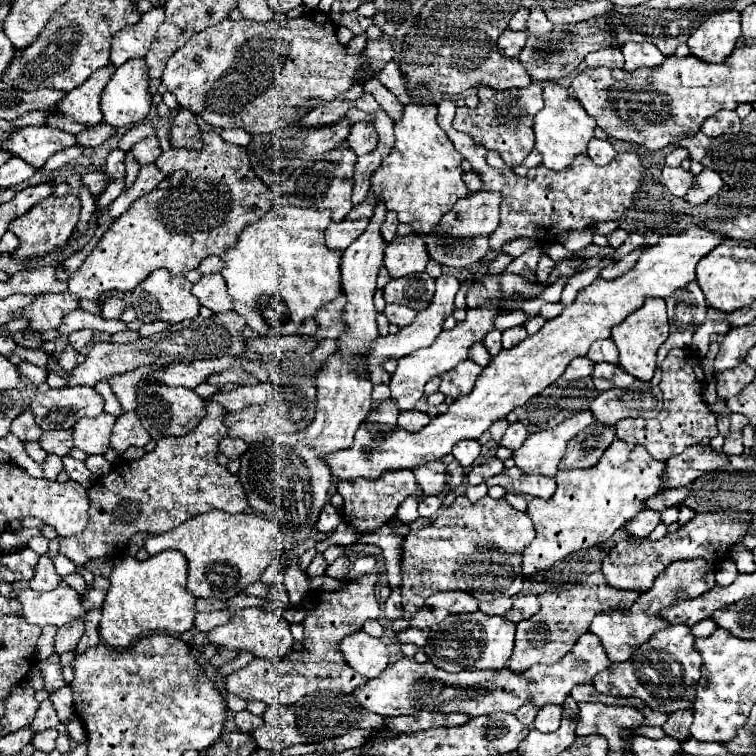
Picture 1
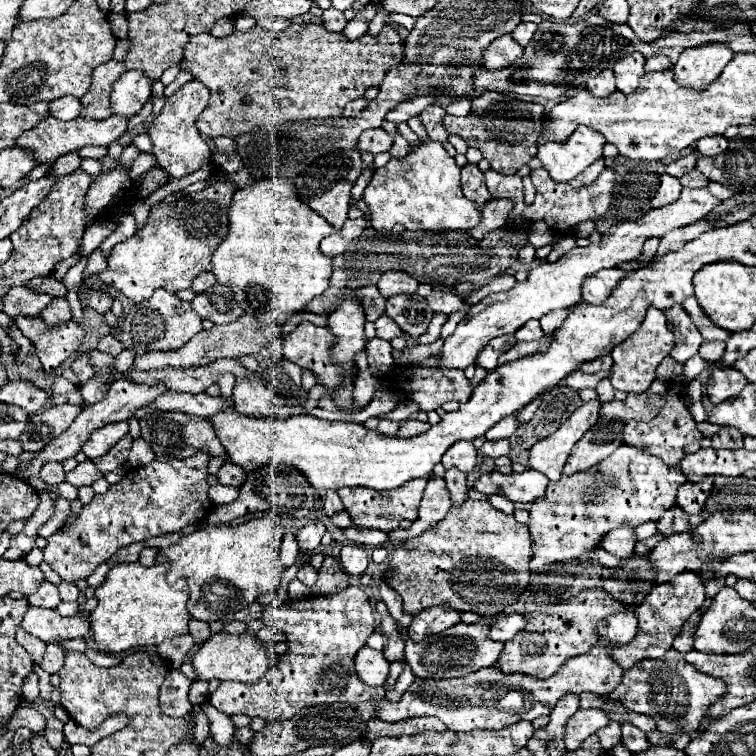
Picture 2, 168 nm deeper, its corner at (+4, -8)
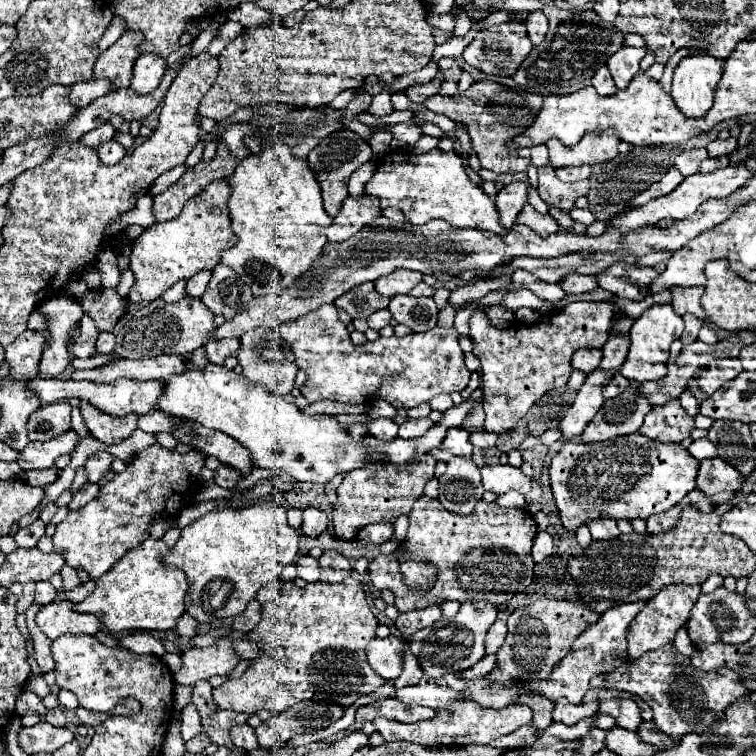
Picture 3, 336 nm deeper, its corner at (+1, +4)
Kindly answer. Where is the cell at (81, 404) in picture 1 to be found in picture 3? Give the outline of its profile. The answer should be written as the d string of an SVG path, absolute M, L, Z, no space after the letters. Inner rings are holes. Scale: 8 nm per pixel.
M57 402L41 406L29 418L29 440L47 442L71 430L71 404Z

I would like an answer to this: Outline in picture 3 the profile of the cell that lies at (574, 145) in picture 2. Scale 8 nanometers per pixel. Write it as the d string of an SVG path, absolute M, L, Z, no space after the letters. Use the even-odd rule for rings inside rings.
M607 130L601 136L593 136L587 134L579 144L575 146L565 146L559 140L549 140L547 148L549 148L549 158L551 158L551 166L553 168L561 168L561 166L583 166L583 164L599 164L599 162L611 162L613 158L617 158L619 150L619 132L615 134L615 130Z

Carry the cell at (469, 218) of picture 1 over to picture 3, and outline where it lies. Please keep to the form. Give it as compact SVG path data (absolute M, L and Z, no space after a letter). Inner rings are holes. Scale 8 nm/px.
M511 182L497 194L495 198L497 210L501 216L501 224L507 230L515 226L519 210L523 210L523 204L527 204L527 194L529 194L529 188L525 182Z

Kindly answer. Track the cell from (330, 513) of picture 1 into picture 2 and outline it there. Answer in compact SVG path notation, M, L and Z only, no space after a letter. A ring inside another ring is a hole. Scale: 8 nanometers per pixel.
M314 520L310 524L306 524L298 534L296 534L296 540L298 540L298 546L302 550L316 550L320 546L320 540L322 540L322 534L326 532L326 526L322 520Z

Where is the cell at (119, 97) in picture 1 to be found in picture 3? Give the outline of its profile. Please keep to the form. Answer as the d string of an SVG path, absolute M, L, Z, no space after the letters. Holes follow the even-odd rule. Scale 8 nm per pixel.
M141 54L133 66L131 88L137 94L149 94L153 88L159 86L165 70L167 70L165 58L155 54Z

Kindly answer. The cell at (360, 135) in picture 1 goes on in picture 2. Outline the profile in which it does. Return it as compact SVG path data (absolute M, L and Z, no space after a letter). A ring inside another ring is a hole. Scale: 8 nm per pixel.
M374 128L368 132L362 132L356 150L362 152L370 152L370 154L378 154L378 152L388 152L392 146L392 136L388 136L382 128Z

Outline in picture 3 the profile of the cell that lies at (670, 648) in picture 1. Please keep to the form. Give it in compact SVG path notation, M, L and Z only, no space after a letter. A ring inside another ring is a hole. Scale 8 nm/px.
M673 644L645 652L639 660L623 662L615 672L591 679L591 688L625 690L645 700L653 710L653 722L667 736L681 740L685 734L707 732L715 720L721 720L725 710L739 698L747 698L747 686L731 668L715 668L703 672L695 668L689 658L677 652ZM601 681L601 682L600 682Z

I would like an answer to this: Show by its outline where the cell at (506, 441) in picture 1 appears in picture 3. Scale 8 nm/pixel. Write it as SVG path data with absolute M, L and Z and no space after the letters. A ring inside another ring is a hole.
M483 430L481 432L471 432L469 440L477 448L493 448L495 442L497 442L497 434L489 434L489 432L483 432Z

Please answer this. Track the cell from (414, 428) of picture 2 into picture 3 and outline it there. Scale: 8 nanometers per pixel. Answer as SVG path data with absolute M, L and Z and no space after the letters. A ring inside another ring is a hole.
M407 418L399 426L399 436L401 438L419 438L431 428L431 418Z

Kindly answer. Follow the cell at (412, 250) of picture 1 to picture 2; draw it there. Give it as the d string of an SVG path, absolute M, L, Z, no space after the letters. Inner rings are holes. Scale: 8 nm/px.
M388 270L380 276L378 290L384 298L390 298L394 294L412 294L418 288L418 280L402 270Z

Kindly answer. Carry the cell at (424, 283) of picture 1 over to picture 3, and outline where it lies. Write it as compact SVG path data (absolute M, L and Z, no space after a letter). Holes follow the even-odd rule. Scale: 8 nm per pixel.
M399 294L391 298L389 310L399 324L405 324L411 332L427 332L435 328L437 306L433 298L413 298Z

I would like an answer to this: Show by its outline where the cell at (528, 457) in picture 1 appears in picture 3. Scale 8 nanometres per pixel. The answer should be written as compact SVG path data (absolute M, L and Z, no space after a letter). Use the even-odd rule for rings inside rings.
M597 368L585 378L585 384L579 388L575 402L569 406L567 416L559 422L559 428L563 432L565 440L571 440L583 432L583 428L589 424L589 420L597 414L597 410L603 404L601 388L617 374L615 372L603 372Z

